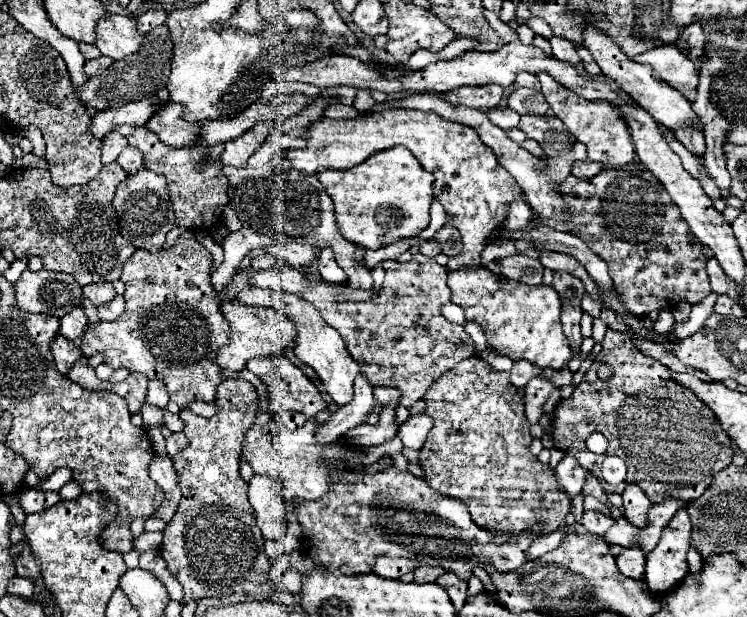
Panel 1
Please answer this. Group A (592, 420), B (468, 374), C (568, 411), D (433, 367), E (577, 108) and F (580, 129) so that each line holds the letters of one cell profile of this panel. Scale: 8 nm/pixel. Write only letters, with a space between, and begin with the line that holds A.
A C
B
D
E F

